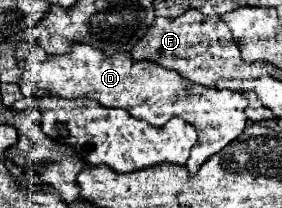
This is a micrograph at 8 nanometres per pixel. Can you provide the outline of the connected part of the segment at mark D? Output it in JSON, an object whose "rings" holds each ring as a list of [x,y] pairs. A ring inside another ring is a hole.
{"rings":[[[74,46],[70,54],[48,56],[42,64],[20,62],[20,66],[22,78],[18,86],[26,96],[92,98],[106,108],[124,108],[132,118],[152,126],[164,126],[172,116],[184,118],[184,122],[192,124],[198,133],[198,140],[185,164],[190,174],[195,174],[210,156],[236,140],[248,122],[244,114],[248,100],[240,92],[214,90],[192,82],[184,86],[184,78],[178,76],[178,72],[166,70],[156,62],[134,62],[128,52],[108,58],[92,46]],[[188,90],[192,90],[192,94],[188,94]]]}

